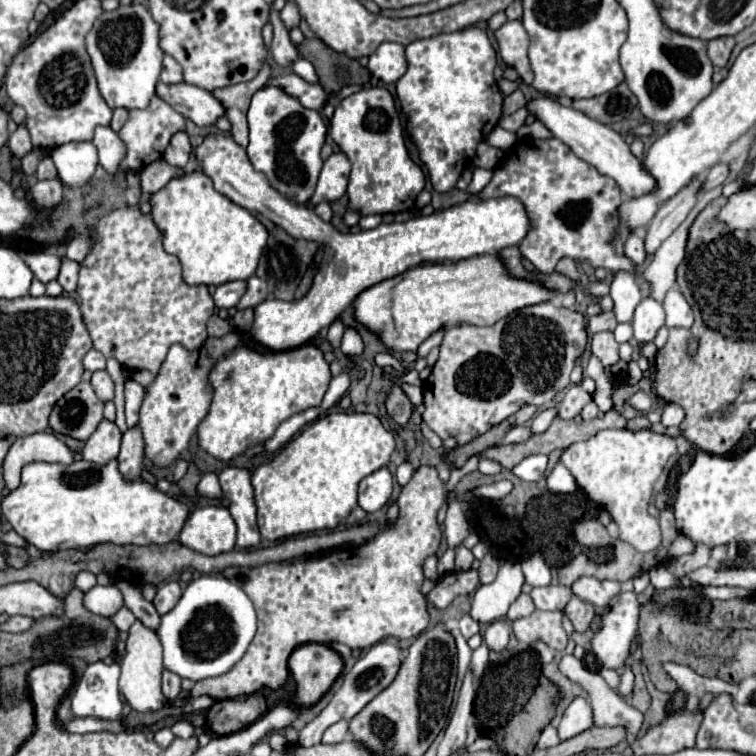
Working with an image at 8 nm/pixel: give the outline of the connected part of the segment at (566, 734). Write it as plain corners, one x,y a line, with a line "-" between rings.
575,698
559,722
559,738
569,740
589,728
593,728
591,706
585,698

